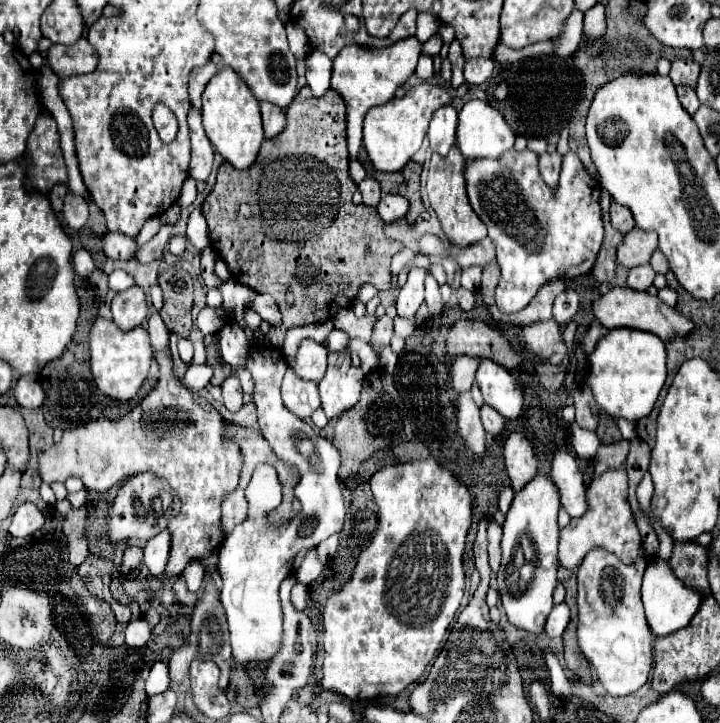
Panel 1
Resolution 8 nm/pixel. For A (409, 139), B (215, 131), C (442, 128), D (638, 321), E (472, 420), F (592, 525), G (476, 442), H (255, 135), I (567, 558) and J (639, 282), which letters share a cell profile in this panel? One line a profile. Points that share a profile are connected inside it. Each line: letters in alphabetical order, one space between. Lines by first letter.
A
B H
C
D
E G
F I
J

